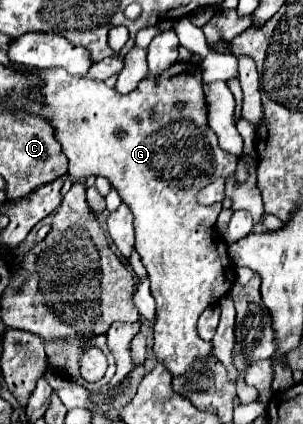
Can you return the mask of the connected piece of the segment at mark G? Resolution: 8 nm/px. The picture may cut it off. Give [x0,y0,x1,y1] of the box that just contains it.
[25,61,239,377]

